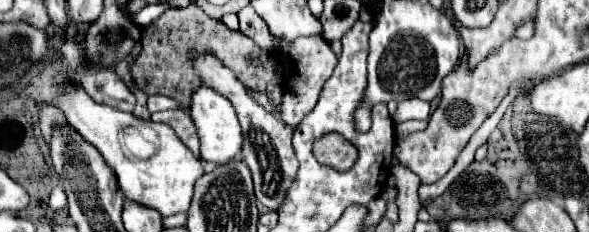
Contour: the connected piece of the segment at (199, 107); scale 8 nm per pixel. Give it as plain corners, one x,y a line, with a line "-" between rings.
200,85
192,93
192,103
190,103
190,115
196,125
196,133
200,139
200,153
202,159
212,161
216,165
224,165
230,159
240,155
240,143
242,143
242,133
240,133
240,123
236,119
232,103
212,87

